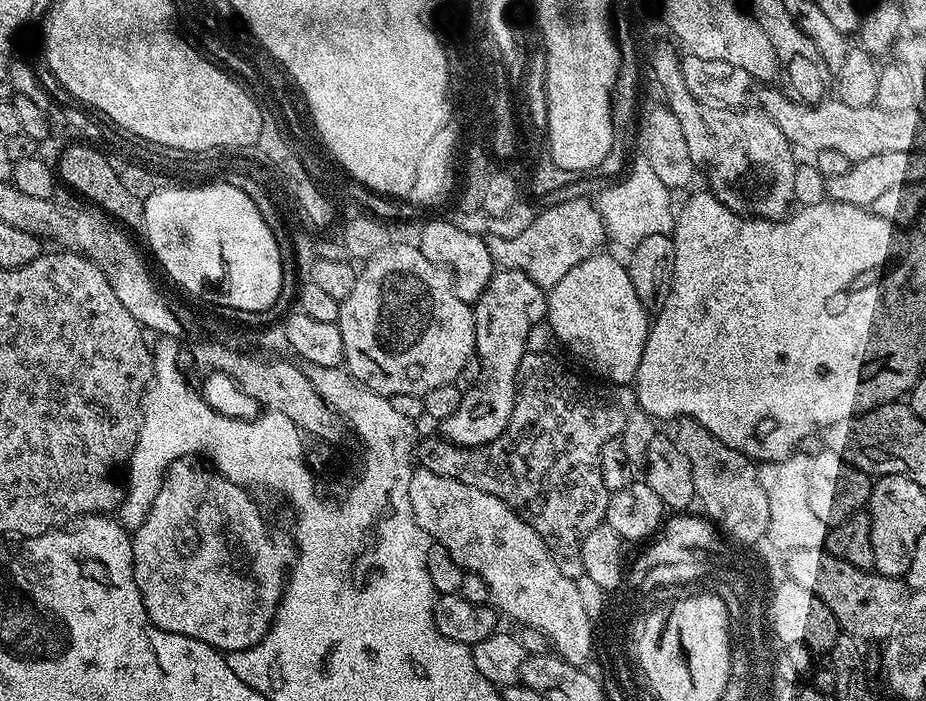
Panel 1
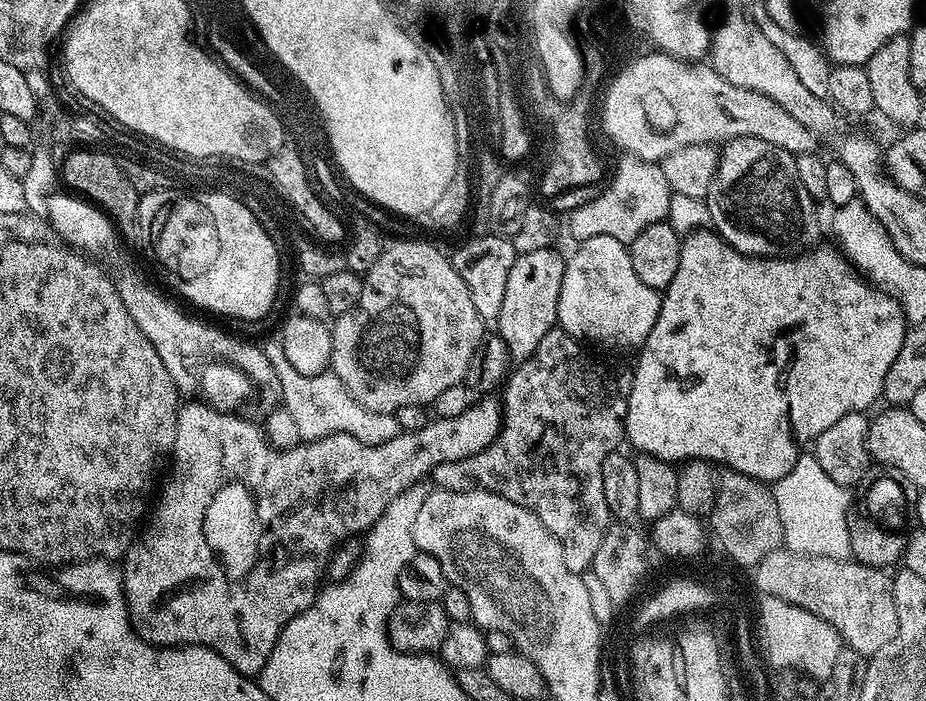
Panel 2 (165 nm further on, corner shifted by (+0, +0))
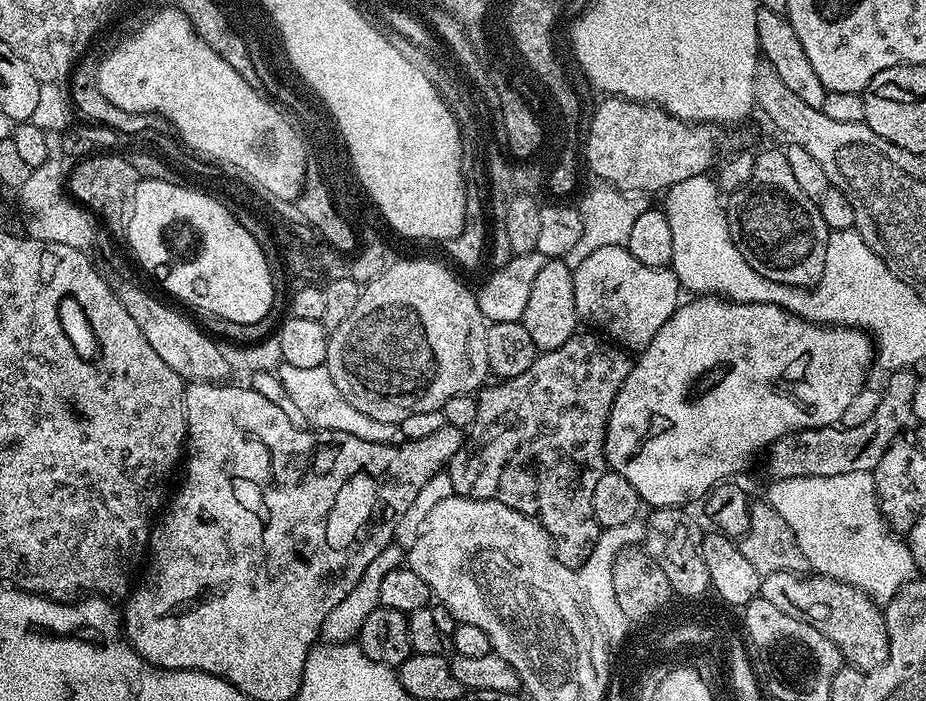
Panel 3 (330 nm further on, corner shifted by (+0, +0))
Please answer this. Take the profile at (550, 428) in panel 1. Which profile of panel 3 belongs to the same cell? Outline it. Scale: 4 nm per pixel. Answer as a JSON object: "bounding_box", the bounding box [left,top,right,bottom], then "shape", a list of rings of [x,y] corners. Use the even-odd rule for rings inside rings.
{"bounding_box":[446,330,634,570],"shape":[[[588,330],[577,331],[575,336],[562,342],[562,346],[558,346],[554,350],[540,352],[533,365],[519,376],[501,379],[499,382],[494,382],[496,384],[489,383],[487,386],[481,387],[476,396],[478,414],[474,418],[463,446],[458,450],[458,454],[454,454],[454,458],[448,463],[446,469],[446,475],[450,478],[452,491],[455,495],[474,498],[475,500],[502,502],[502,506],[510,506],[514,510],[526,514],[531,520],[537,520],[552,540],[552,549],[558,562],[562,562],[562,566],[577,570],[584,565],[586,558],[590,558],[590,550],[594,550],[602,531],[600,523],[594,518],[594,486],[606,470],[604,439],[606,438],[606,426],[610,418],[610,410],[614,406],[614,398],[618,398],[618,390],[622,390],[622,382],[626,382],[634,363],[633,357],[625,349],[593,334],[591,331],[588,331],[589,333],[584,331]]]}

